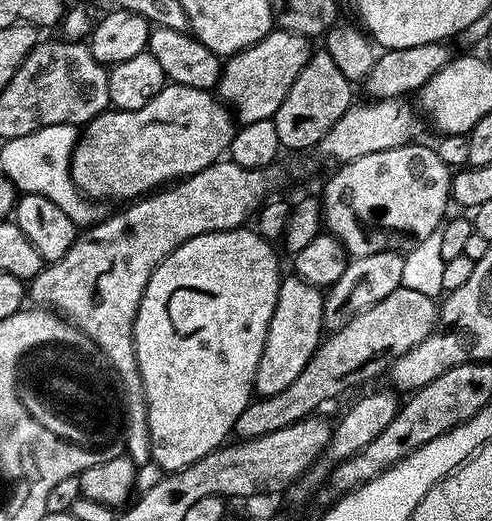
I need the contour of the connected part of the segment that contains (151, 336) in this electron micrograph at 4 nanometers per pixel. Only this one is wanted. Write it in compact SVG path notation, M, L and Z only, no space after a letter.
M249 227L228 229L217 233L204 233L190 241L184 241L164 263L151 275L147 287L143 291L143 299L139 303L137 318L133 324L133 346L138 357L138 367L142 375L146 393L147 421L150 427L150 443L152 445L152 461L161 467L166 474L179 473L182 469L203 459L208 453L220 449L226 444L225 436L232 434L239 415L248 407L255 390L255 371L259 367L259 359L263 355L263 347L267 339L267 331L271 323L271 315L275 311L275 303L279 299L279 287L283 280L283 272L277 266L277 253L272 244L260 233Z

